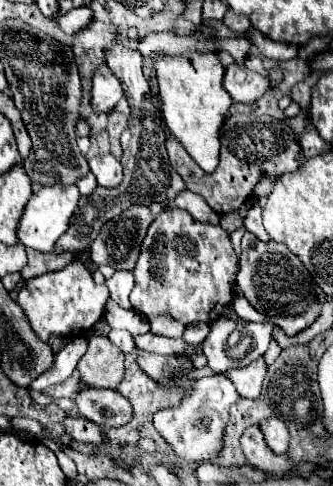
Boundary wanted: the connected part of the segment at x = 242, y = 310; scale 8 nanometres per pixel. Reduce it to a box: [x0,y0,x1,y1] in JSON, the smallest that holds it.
[233,297,265,321]

